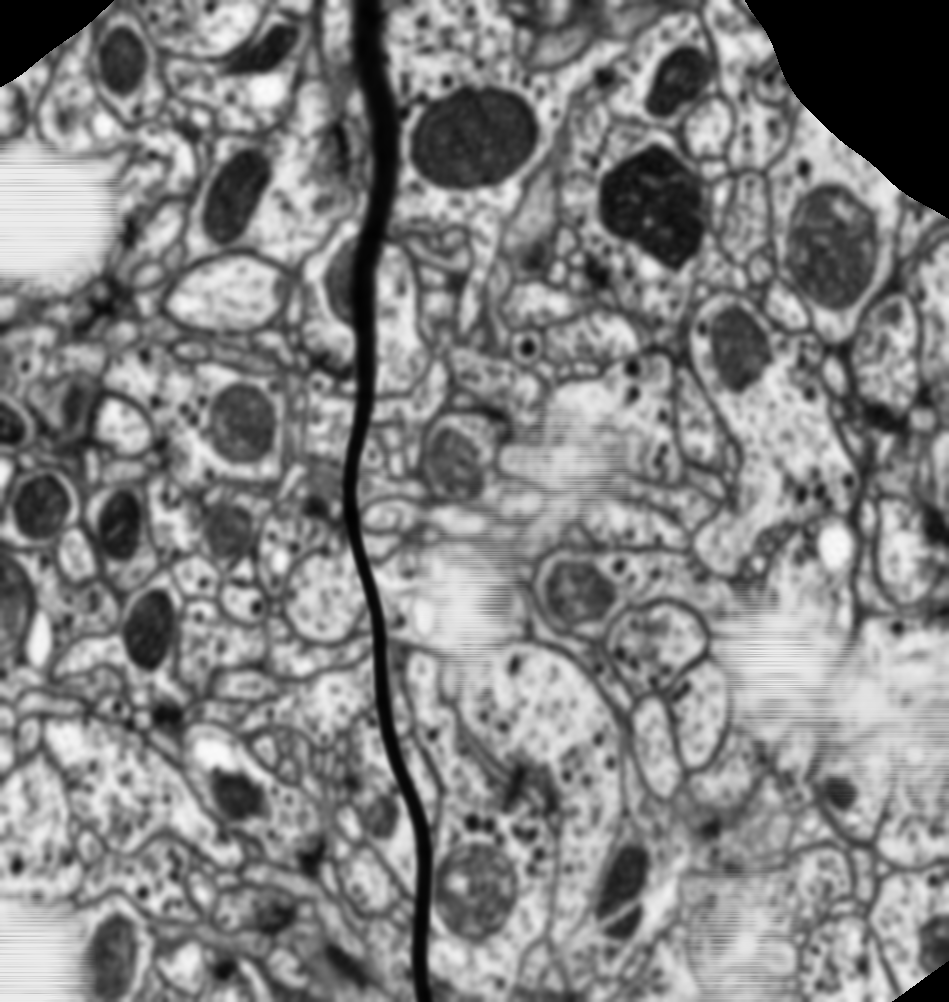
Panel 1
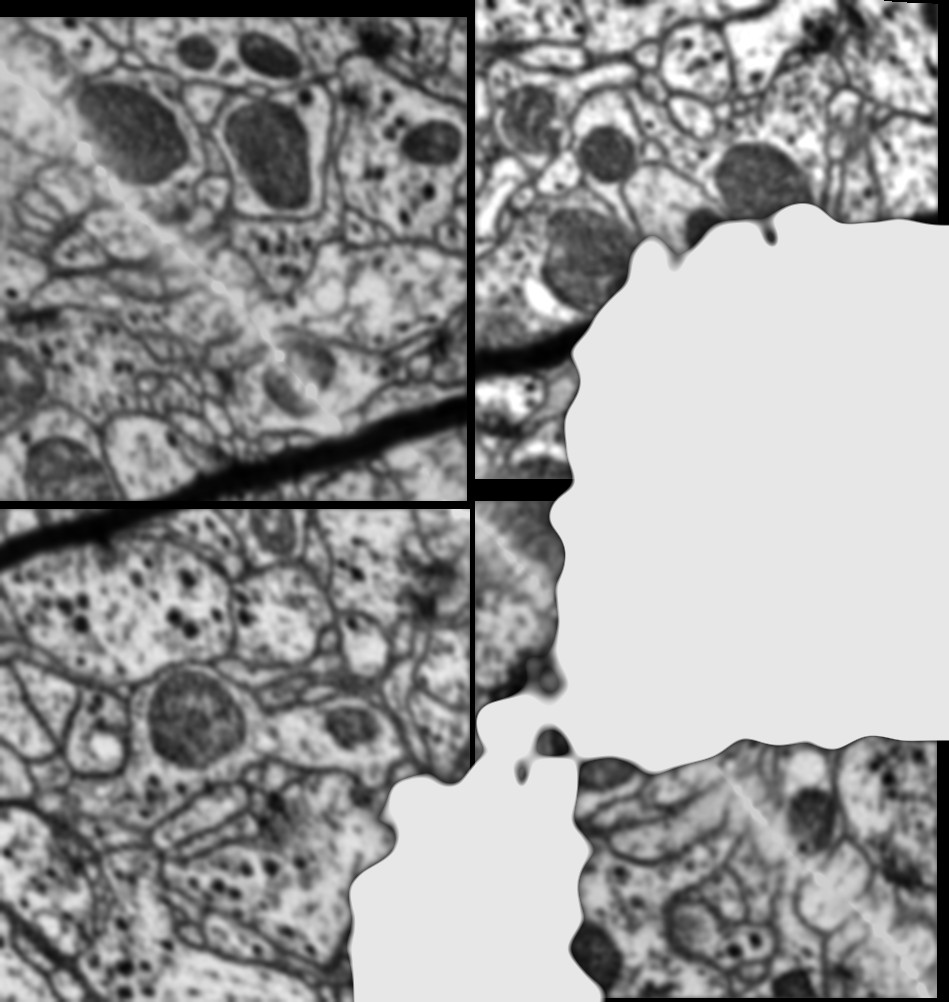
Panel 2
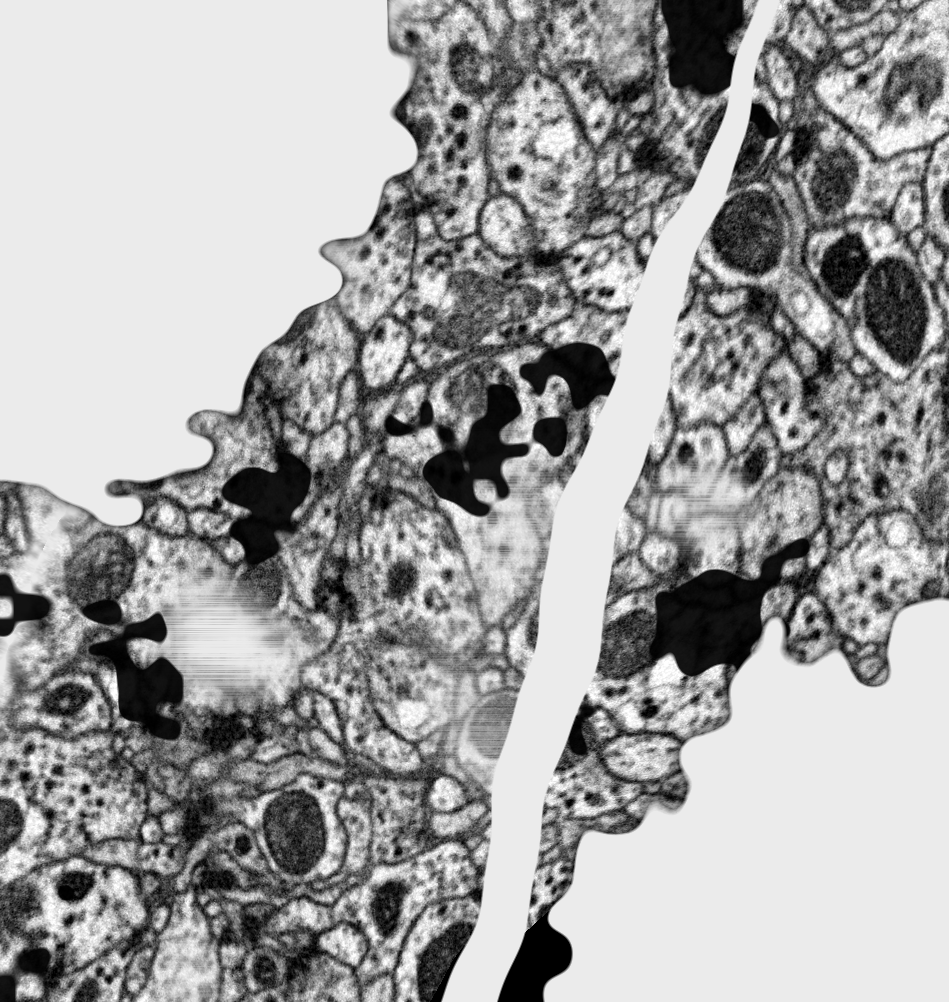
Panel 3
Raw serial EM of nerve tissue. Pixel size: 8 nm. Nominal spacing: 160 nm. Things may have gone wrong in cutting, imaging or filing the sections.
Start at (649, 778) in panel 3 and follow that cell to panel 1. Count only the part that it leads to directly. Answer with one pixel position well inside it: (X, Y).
(233, 292)

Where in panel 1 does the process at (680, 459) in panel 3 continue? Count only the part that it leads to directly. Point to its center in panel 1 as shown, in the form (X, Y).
(195, 574)

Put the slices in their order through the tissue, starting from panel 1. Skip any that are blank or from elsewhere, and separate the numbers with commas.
1, 2, 3

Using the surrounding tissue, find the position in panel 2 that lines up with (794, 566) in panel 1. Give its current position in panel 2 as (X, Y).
(64, 891)

